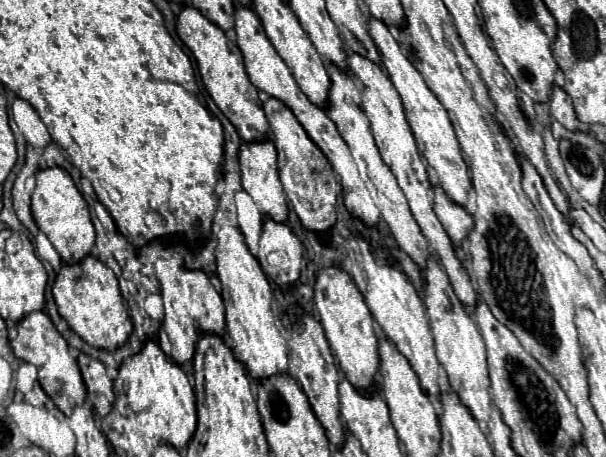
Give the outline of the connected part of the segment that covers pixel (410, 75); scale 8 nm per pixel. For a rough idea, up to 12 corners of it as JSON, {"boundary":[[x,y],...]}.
{"boundary":[[370,19],[384,69],[422,157],[452,203],[470,171],[446,109],[382,21]]}

